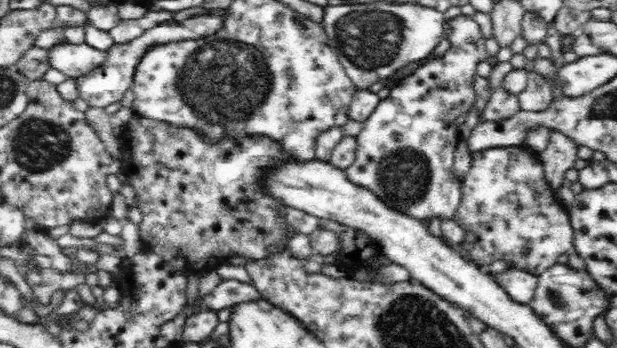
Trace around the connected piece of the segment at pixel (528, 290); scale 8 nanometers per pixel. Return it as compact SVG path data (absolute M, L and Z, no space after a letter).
M515 266L500 274L492 274L499 284L511 295L512 299L520 303L529 303L537 288L538 275L531 271L521 270Z

